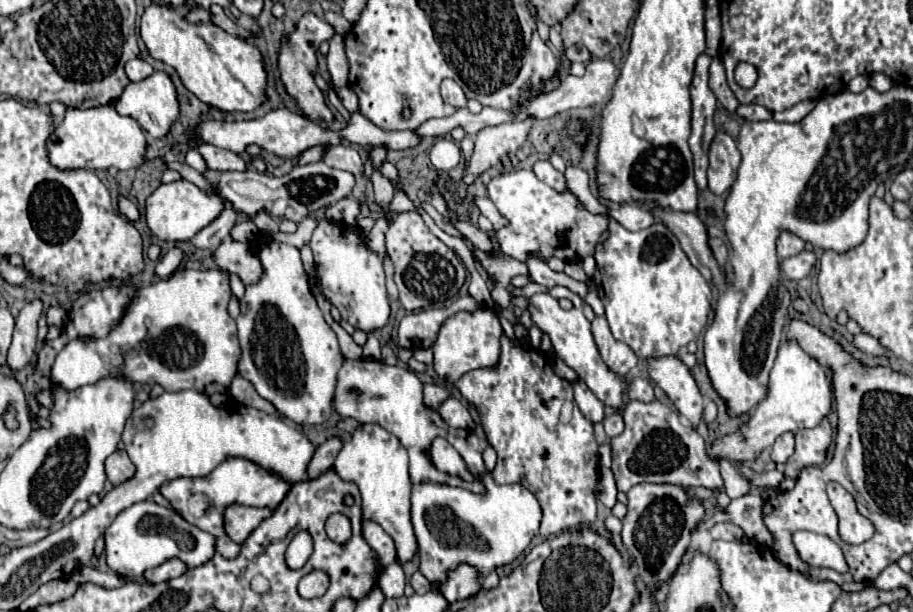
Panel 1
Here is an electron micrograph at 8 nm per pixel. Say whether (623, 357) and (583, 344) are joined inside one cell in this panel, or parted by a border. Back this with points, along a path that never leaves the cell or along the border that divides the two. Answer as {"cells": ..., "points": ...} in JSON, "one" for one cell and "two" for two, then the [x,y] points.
{"cells":"two","points":[[591,322],[591,332],[604,363],[619,376],[628,378]]}

